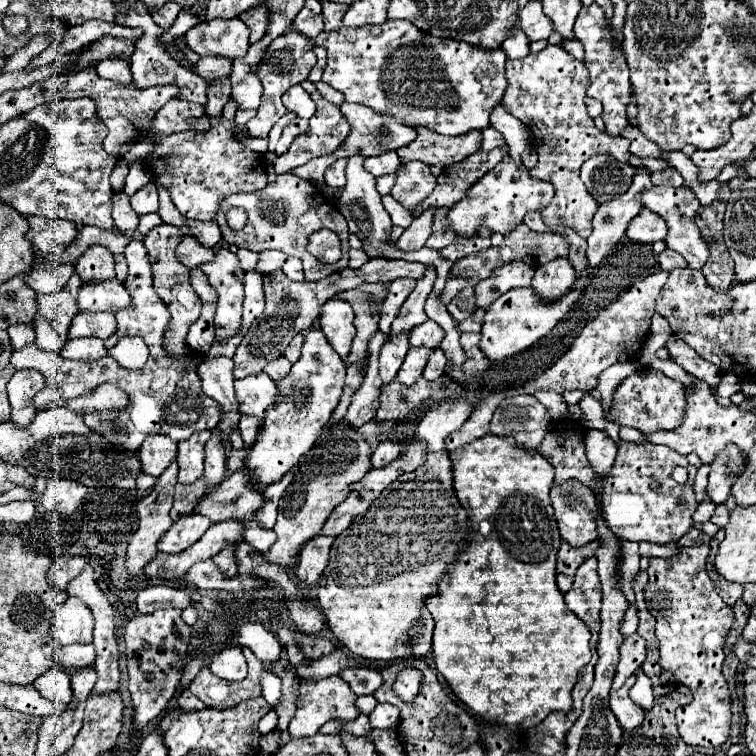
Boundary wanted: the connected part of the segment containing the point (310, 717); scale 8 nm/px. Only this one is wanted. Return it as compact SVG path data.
M332 675L332 677L320 679L320 681L304 679L304 683L300 683L300 697L298 697L296 713L294 713L292 721L290 721L288 731L290 731L292 737L310 737L314 733L318 733L318 729L326 721L334 721L334 719L352 721L358 715L360 715L360 711L356 707L356 695L342 677Z

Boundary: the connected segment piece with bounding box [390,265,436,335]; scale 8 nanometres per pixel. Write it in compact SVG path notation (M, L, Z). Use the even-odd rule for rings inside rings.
M426 265L426 273L422 279L418 279L418 285L416 289L408 295L406 303L402 305L398 317L394 319L392 323L392 333L400 333L400 331L410 331L414 327L418 327L420 323L424 323L428 317L424 313L424 301L428 297L428 293L432 291L432 285L434 285L434 279L436 279L436 269L434 265Z

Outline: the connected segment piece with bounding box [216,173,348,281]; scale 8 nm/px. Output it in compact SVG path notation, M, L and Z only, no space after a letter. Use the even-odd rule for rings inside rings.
M292 173L278 175L274 183L268 183L268 187L264 187L260 191L234 193L234 195L224 197L216 211L216 223L222 231L222 239L230 245L236 243L238 247L244 247L244 249L250 249L256 253L266 251L266 249L278 249L278 251L284 251L286 255L294 255L294 257L302 259L306 281L320 281L322 277L332 275L334 271L340 271L342 267L348 267L348 225L346 225L346 219L342 217L338 207L318 191L318 187L314 183L296 179ZM228 207L244 207L246 209L248 223L242 231L232 231L228 227L228 223L226 223ZM274 217L282 217L282 221L276 221ZM324 227L334 231L342 241L342 257L340 257L340 261L336 261L332 265L324 265L322 261L314 259L314 255L310 255L306 251L308 237L314 231L324 229Z

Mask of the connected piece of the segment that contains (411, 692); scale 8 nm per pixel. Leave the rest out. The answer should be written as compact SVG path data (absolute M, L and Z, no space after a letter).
M406 667L400 671L396 683L394 683L394 689L398 693L398 697L402 697L404 701L412 701L416 695L418 695L418 687L420 687L420 673L418 669L412 669L412 667Z

